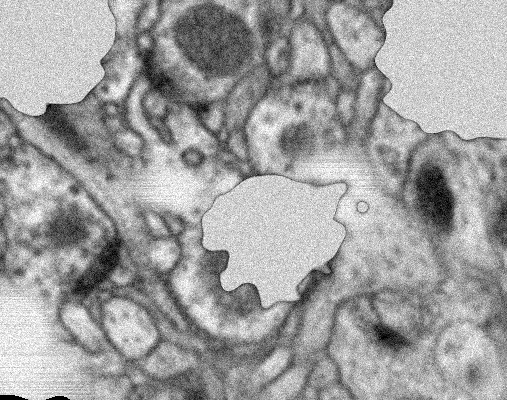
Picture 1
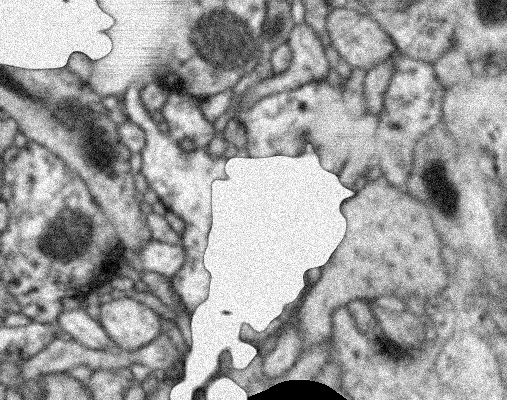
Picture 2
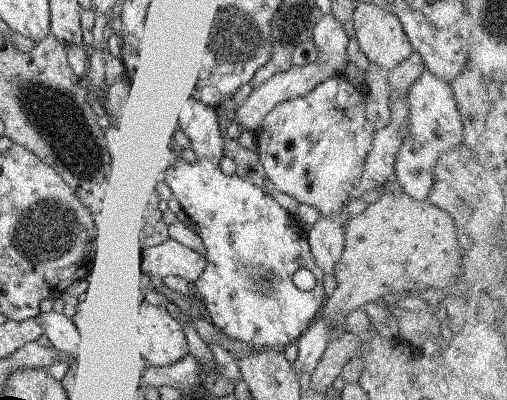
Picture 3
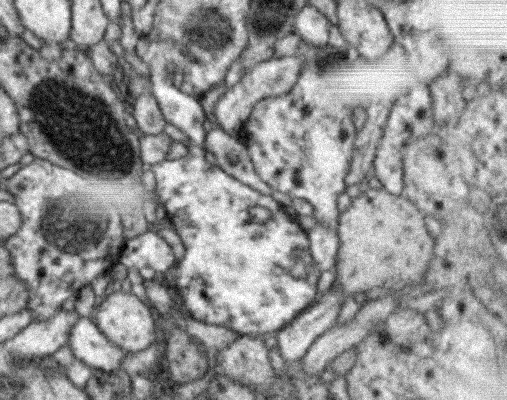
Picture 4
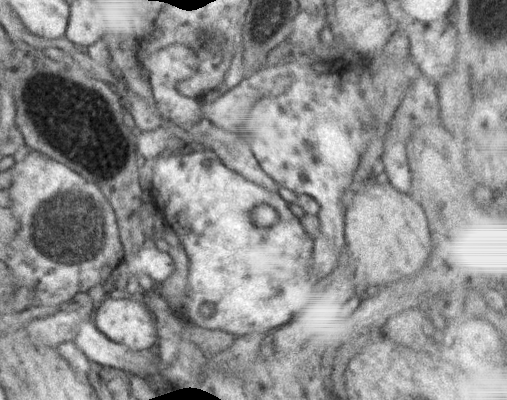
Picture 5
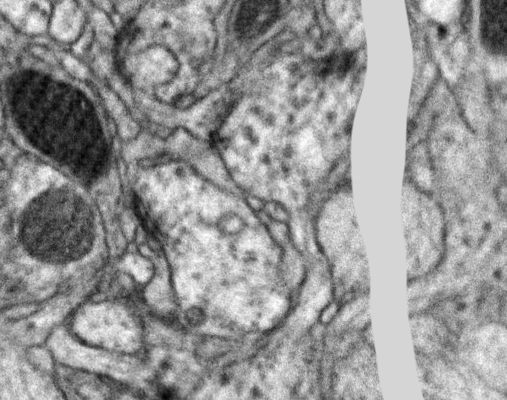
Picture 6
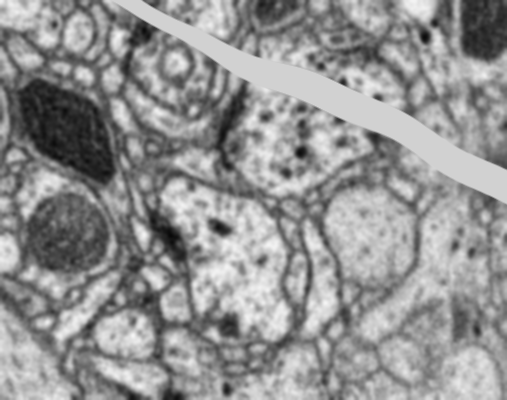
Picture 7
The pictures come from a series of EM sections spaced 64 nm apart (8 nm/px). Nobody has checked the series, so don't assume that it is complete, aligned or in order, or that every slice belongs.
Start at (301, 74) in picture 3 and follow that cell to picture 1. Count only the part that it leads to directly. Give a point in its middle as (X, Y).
(310, 61)

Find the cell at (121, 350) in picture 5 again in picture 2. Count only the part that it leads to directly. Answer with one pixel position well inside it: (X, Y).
(88, 332)

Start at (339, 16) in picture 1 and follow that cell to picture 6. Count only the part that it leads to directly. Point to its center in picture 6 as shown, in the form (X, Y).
(352, 23)

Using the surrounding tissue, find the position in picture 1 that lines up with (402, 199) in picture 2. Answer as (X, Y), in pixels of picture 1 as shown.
(398, 206)

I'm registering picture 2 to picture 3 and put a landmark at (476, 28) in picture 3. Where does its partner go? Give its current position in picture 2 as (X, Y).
(464, 21)

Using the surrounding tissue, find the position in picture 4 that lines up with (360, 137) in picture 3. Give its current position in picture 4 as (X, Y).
(341, 137)

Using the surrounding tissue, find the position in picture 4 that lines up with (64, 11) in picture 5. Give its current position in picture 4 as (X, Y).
(67, 11)

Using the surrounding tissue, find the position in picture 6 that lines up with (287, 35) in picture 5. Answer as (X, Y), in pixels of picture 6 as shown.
(276, 33)

